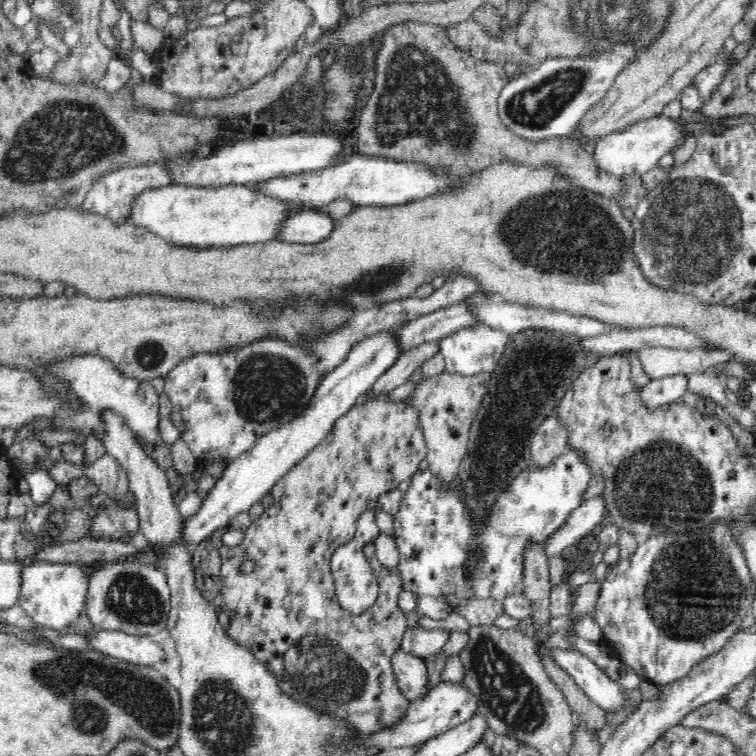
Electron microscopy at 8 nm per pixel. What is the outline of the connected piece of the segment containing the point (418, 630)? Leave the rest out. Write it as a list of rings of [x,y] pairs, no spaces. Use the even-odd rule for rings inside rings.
[[[409,626],[401,640],[401,650],[422,660],[441,653],[448,640],[448,630],[424,630],[420,626]]]

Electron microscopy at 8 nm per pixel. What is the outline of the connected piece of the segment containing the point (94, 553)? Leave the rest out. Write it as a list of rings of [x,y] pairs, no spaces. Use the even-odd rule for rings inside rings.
[[[86,537],[85,541],[68,541],[59,543],[58,546],[46,547],[33,556],[37,562],[76,562],[86,566],[114,562],[122,558],[135,558],[142,551],[143,548],[138,550],[132,541],[124,544],[120,540]]]

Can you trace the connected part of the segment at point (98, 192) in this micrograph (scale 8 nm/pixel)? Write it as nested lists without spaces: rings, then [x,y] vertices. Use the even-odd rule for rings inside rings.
[[[152,162],[140,165],[104,174],[86,194],[86,198],[84,198],[83,204],[80,207],[91,213],[105,216],[115,223],[127,222],[135,196],[142,194],[144,190],[154,190],[154,188],[162,188],[162,186],[172,184],[170,173],[166,171],[163,163]]]

